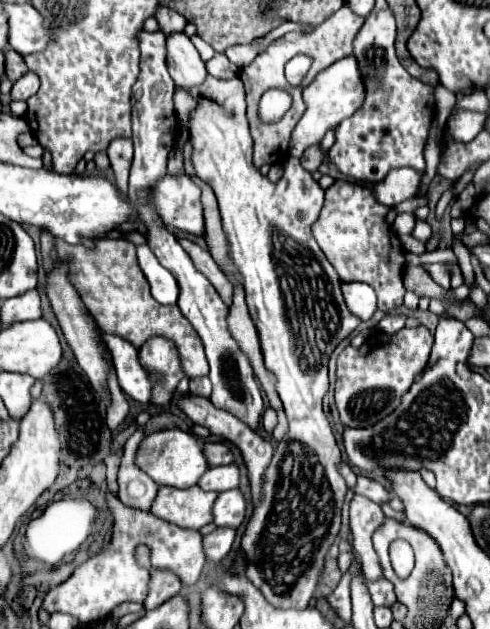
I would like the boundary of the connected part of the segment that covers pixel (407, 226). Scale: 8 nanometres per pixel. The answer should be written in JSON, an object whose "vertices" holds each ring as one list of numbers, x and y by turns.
{"vertices":[[399,213,393,227,397,231,397,235,403,235,403,233,409,233,413,231,413,225,415,225,413,213]]}

